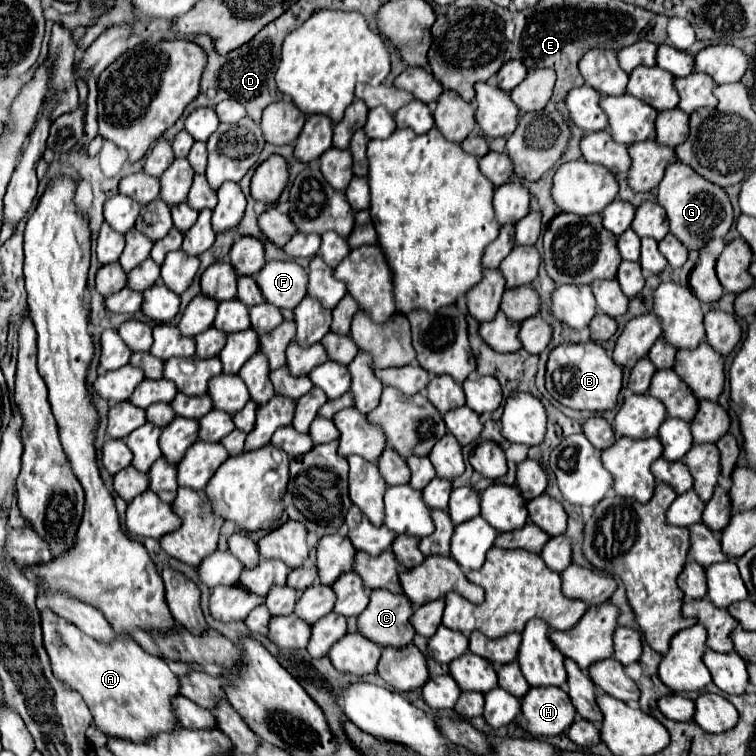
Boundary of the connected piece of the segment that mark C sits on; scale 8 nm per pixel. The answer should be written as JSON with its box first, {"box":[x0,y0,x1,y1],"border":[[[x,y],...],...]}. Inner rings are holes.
{"box":[357,590,415,648],"border":[[[371,590],[367,608],[357,616],[357,630],[379,648],[403,648],[413,642],[415,630],[409,622],[413,604],[403,594]]]}

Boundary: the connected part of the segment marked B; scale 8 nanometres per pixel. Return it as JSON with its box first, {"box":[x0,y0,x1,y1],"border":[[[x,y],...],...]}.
{"box":[545,344,623,412],"border":[[[561,344],[551,350],[547,360],[547,374],[545,374],[545,388],[547,392],[563,406],[573,410],[589,410],[589,412],[603,412],[611,410],[617,404],[617,394],[621,390],[623,370],[619,364],[613,364],[613,358],[595,344]]]}

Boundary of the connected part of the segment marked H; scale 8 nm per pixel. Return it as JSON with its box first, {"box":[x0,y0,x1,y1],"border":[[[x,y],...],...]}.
{"box":[519,688,575,738],"border":[[[529,688],[521,698],[521,712],[527,722],[519,722],[519,726],[535,738],[557,736],[575,718],[575,708],[561,688]]]}

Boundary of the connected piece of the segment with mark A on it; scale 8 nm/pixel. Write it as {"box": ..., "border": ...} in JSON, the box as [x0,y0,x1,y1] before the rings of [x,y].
{"box":[41,610,179,742],"border":[[[51,610],[41,612],[41,626],[55,678],[83,696],[93,714],[93,726],[99,732],[131,742],[145,742],[159,732],[173,732],[179,726],[175,708],[171,708],[173,698],[179,696],[179,678],[169,670],[165,660],[151,656],[125,636],[113,644],[97,642]]]}

